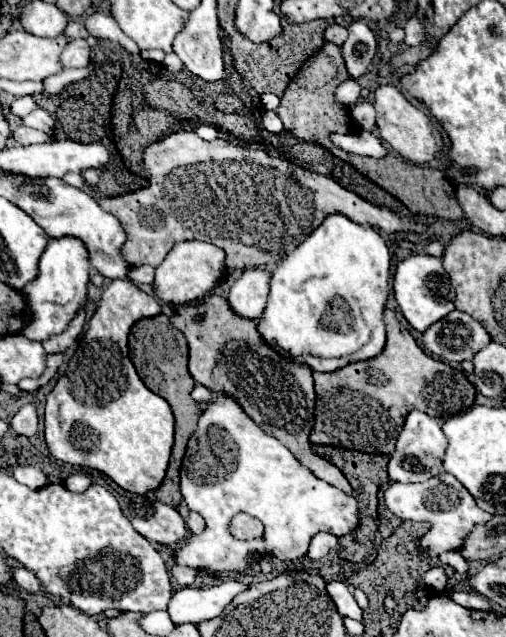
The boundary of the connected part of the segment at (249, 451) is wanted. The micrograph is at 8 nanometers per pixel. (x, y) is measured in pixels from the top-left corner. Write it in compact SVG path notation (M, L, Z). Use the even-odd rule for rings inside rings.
M224 394L208 404L198 420L198 430L188 440L180 468L180 492L188 508L206 520L206 530L192 534L186 544L178 544L172 556L176 564L206 574L246 572L252 568L250 554L270 554L282 562L294 562L306 554L314 534L326 530L340 538L358 526L358 504L354 496L346 496L342 490L316 478L284 444L264 434ZM238 512L252 514L264 524L262 538L248 544L248 540L242 542L230 534L230 520Z

